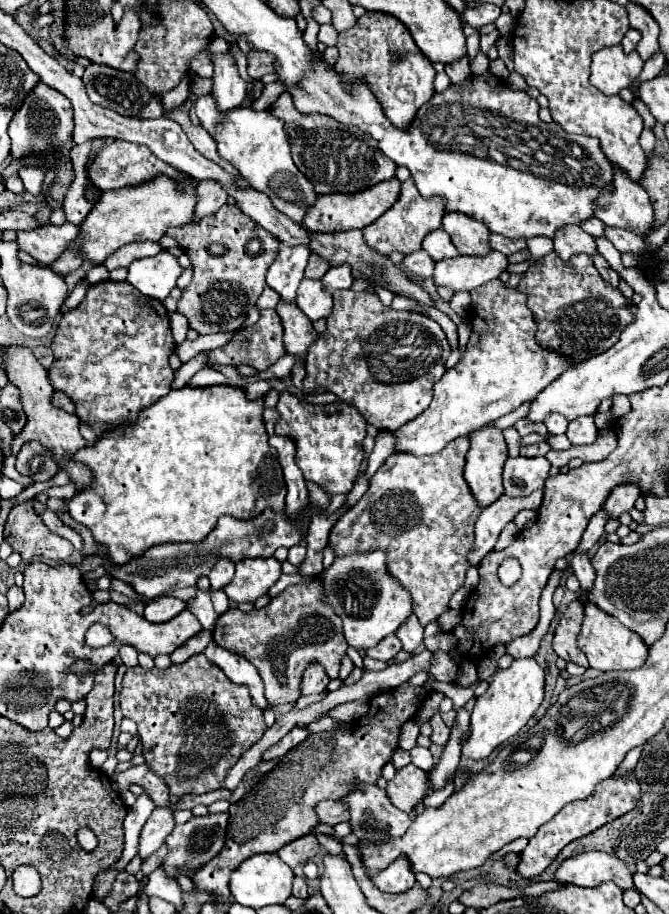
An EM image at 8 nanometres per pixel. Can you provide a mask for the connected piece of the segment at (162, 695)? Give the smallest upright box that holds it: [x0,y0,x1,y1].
[120,653,266,799]

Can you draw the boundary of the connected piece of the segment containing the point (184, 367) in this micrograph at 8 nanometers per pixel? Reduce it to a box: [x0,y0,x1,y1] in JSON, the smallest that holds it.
[171,352,206,389]

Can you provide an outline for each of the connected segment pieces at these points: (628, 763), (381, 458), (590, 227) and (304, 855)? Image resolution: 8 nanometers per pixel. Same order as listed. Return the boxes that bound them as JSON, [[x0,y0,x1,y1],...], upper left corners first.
[[618,745,644,773],[364,431,394,481],[582,219,604,237],[278,835,320,869]]

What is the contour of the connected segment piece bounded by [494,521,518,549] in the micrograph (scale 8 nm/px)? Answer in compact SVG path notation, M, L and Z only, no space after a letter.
M510 521L510 523L502 529L500 539L498 539L498 543L496 543L494 549L504 549L504 547L508 547L508 545L516 539L516 535L518 535L518 527L514 525L514 521Z

